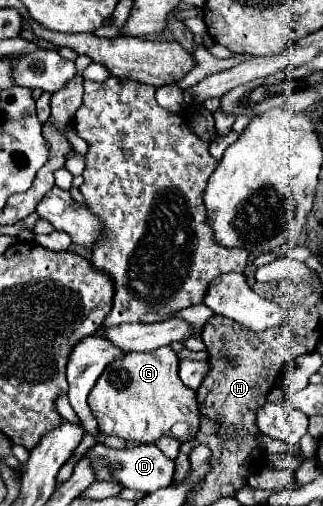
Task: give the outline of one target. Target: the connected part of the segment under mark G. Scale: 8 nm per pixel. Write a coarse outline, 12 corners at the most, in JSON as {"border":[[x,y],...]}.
{"border":[[171,347],[125,353],[89,393],[101,433],[197,433]]}

